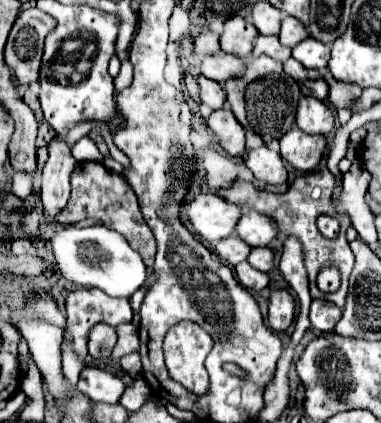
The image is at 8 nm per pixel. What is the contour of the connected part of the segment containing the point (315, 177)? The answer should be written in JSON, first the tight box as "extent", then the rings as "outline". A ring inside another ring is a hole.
{"extent":[202,166,354,308],"outline":[[[322,166],[320,170],[312,170],[304,176],[298,176],[290,188],[284,192],[284,194],[270,194],[266,190],[258,190],[252,182],[246,182],[242,178],[236,178],[234,184],[230,188],[212,188],[208,184],[202,184],[204,190],[208,192],[216,192],[220,196],[226,198],[226,202],[230,204],[236,204],[236,206],[250,206],[262,214],[268,214],[276,224],[278,224],[278,232],[280,236],[286,240],[290,236],[298,238],[300,244],[302,244],[302,252],[304,252],[304,264],[306,264],[306,270],[308,270],[308,278],[310,278],[310,294],[312,298],[322,298],[322,300],[330,300],[334,302],[338,308],[342,308],[346,304],[346,292],[348,292],[348,276],[350,276],[350,270],[354,266],[354,254],[348,246],[348,240],[346,240],[346,230],[350,228],[350,218],[340,214],[334,204],[332,204],[332,192],[336,188],[336,176],[326,168]],[[320,214],[326,214],[326,216],[332,216],[340,222],[340,236],[338,240],[328,240],[324,238],[318,228],[316,228],[316,218]],[[336,262],[340,266],[340,274],[342,274],[342,284],[338,288],[338,292],[334,294],[324,294],[318,290],[316,286],[316,274],[322,266],[328,266]]]}

